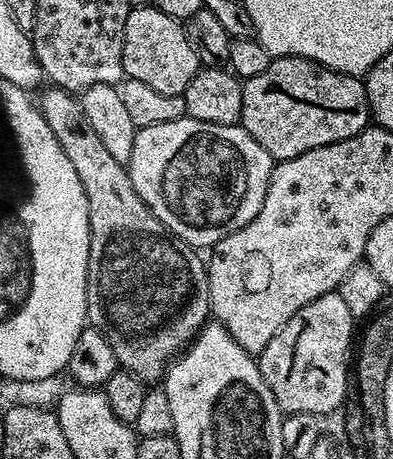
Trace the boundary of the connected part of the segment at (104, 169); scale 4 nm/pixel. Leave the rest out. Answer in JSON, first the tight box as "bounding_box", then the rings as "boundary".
{"bounding_box":[36,86,211,382],"boundary":[[[53,86],[43,87],[41,92],[42,97],[37,97],[36,103],[42,112],[44,122],[48,122],[48,127],[52,129],[52,134],[56,134],[56,142],[60,142],[60,150],[64,150],[64,154],[68,154],[68,162],[72,162],[72,167],[76,169],[76,175],[80,178],[80,186],[84,186],[84,194],[88,198],[90,249],[88,250],[88,274],[86,275],[86,318],[89,327],[100,330],[100,334],[104,334],[104,338],[108,338],[108,346],[112,346],[112,354],[116,354],[119,369],[131,372],[132,375],[144,382],[151,382],[150,380],[161,381],[165,377],[171,360],[198,335],[198,331],[201,328],[206,327],[211,319],[208,278],[206,277],[207,265],[204,263],[203,257],[202,260],[198,257],[201,255],[191,245],[184,243],[180,237],[167,230],[158,221],[156,214],[152,214],[152,210],[140,198],[140,194],[136,194],[127,165],[116,162],[116,158],[112,158],[112,154],[108,154],[108,150],[101,144],[100,137],[92,131],[92,125],[88,123],[81,99],[73,92],[66,92],[62,88]]]}

